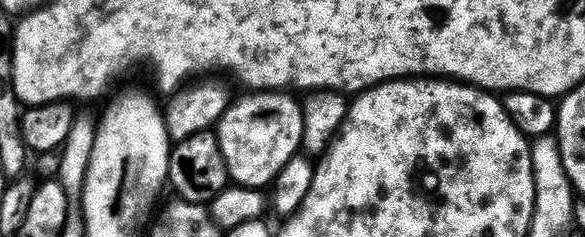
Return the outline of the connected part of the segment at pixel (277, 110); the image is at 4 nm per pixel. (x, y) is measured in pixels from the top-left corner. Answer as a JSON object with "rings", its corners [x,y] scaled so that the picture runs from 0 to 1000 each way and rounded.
{"rings":[[[462,380],[424,392],[419,418],[405,414],[378,494],[373,523],[376,629],[398,776],[412,793],[456,793],[470,768],[491,688],[509,654],[520,599],[520,460],[497,409],[497,397]]]}

